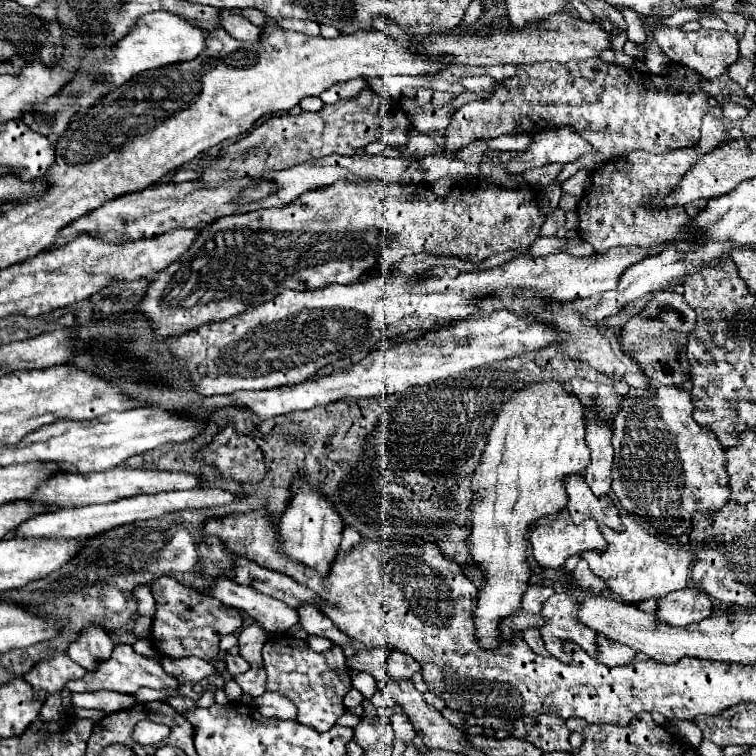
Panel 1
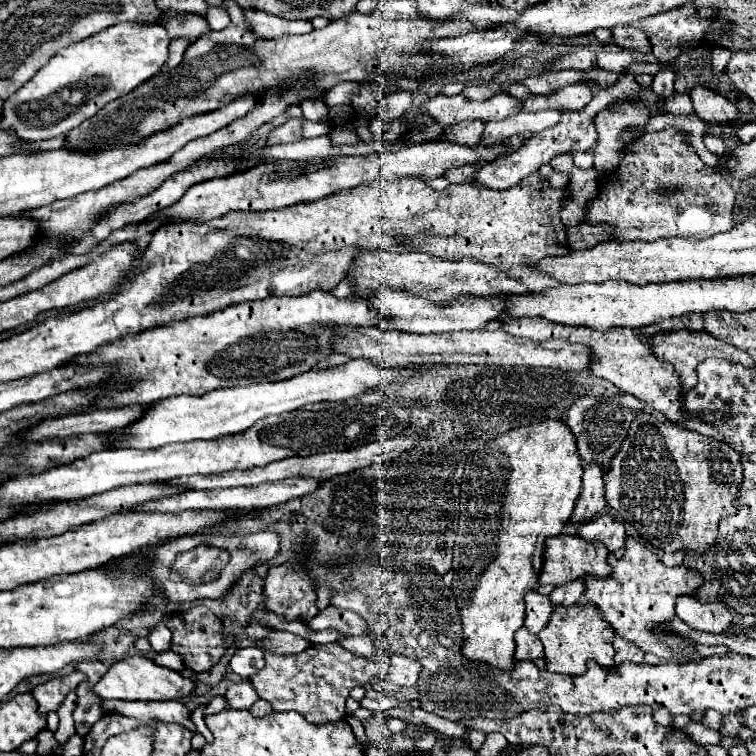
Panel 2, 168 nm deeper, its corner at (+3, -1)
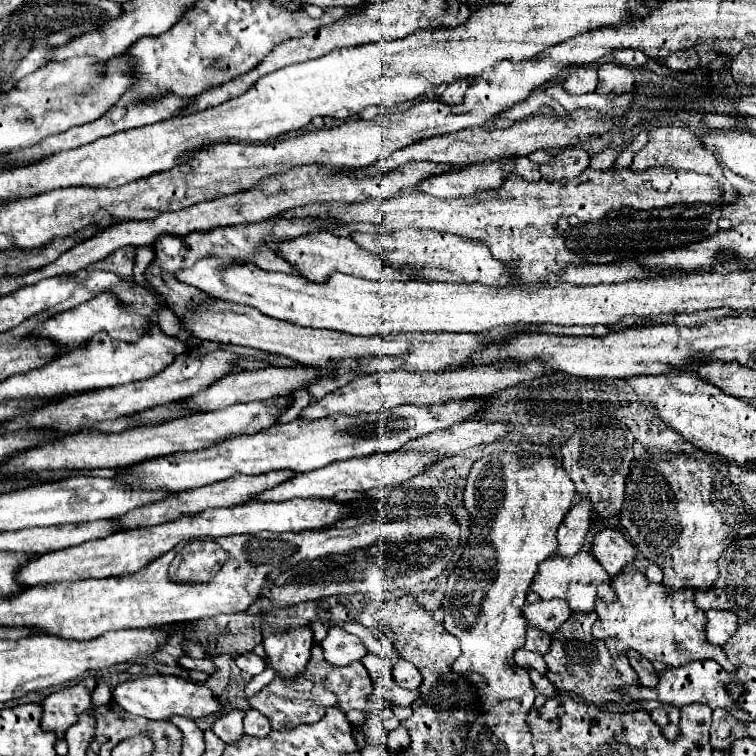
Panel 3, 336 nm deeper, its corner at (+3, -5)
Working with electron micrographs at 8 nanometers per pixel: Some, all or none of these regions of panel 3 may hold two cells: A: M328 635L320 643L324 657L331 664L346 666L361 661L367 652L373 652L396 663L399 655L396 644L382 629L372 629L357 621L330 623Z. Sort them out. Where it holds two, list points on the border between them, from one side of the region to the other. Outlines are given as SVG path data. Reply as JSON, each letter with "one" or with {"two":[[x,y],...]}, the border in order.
{"A":{"two":[[329,626],[341,626],[349,631],[358,638],[368,651]]}}

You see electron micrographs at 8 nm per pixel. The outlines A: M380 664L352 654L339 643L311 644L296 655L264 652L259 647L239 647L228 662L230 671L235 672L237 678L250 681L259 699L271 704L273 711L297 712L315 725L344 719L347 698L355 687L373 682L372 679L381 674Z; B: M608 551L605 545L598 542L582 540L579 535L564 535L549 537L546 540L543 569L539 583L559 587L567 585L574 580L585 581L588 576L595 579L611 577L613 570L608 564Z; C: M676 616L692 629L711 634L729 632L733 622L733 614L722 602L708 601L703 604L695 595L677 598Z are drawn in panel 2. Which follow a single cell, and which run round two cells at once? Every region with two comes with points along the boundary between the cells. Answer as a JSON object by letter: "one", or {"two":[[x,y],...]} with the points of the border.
{"A":{"two":[[264,652],[265,665],[247,679]]},"B":"one","C":"one"}

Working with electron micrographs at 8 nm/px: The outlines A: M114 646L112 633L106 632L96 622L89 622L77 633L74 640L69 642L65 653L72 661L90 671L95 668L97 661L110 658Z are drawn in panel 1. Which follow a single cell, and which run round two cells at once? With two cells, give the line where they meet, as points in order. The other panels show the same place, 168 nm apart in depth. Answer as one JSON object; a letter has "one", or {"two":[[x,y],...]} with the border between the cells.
{"A":"one"}

